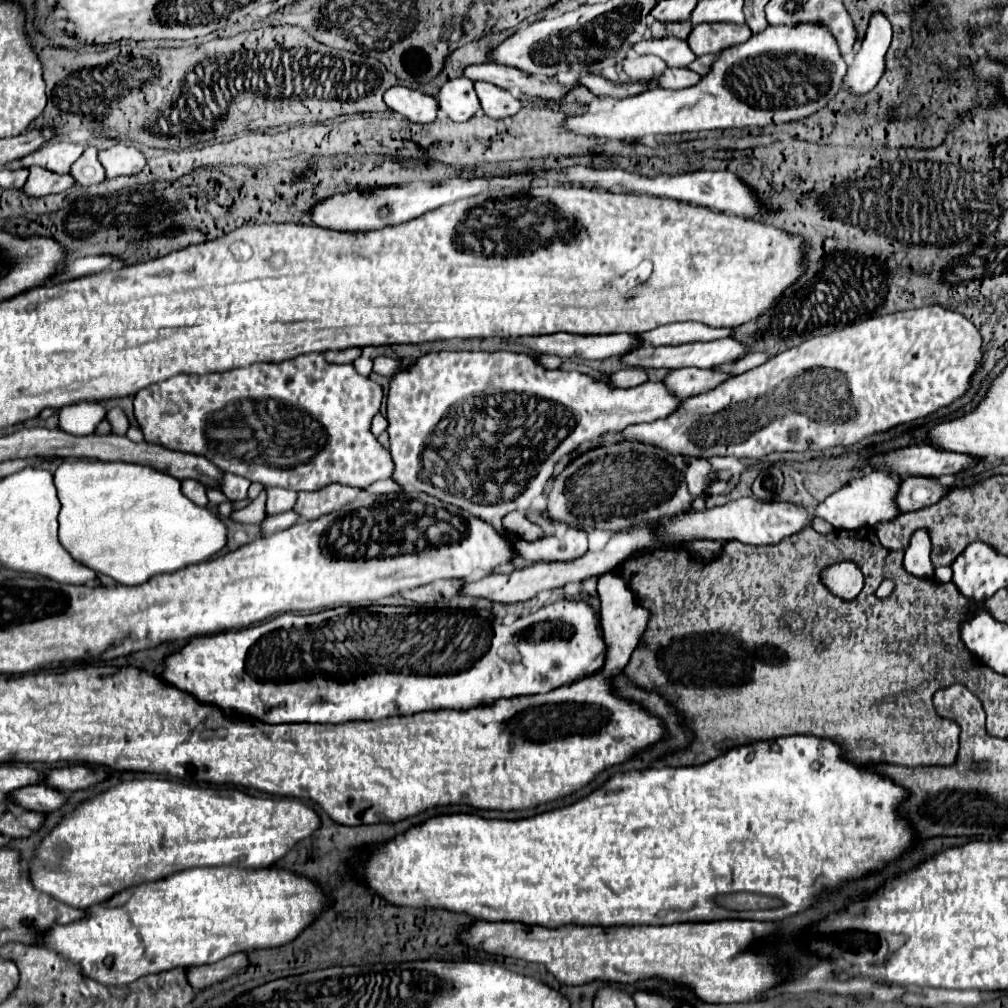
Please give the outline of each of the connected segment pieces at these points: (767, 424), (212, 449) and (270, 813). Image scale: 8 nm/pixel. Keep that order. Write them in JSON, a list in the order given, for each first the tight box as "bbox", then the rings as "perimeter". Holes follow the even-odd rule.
[{"bbox":[557,306,981,470],"perimeter":[[[923,306],[871,318],[857,326],[847,326],[839,332],[811,338],[791,350],[769,358],[765,364],[745,374],[721,382],[713,390],[691,396],[683,400],[677,412],[671,412],[667,418],[645,424],[631,424],[621,432],[607,432],[597,440],[583,442],[557,462],[557,470],[563,470],[575,458],[593,448],[617,444],[623,440],[651,444],[669,452],[671,456],[733,456],[739,460],[759,460],[771,452],[803,452],[807,448],[825,450],[831,446],[851,446],[861,438],[871,436],[873,432],[889,430],[897,424],[923,418],[963,396],[979,360],[981,336],[977,328],[965,316],[943,306]]]},{"bbox":[135,352,395,490],"perimeter":[[[307,352],[307,354],[301,354],[293,360],[285,360],[285,362],[265,362],[265,364],[251,364],[247,368],[237,368],[237,370],[229,370],[229,372],[223,372],[223,374],[203,374],[203,376],[197,376],[197,374],[179,374],[179,376],[173,376],[165,382],[159,382],[159,384],[153,384],[141,392],[137,392],[135,396],[135,418],[139,422],[139,428],[145,436],[145,442],[151,442],[151,444],[159,444],[159,446],[165,446],[169,450],[179,450],[179,452],[189,452],[189,454],[199,454],[199,456],[205,456],[209,462],[213,462],[219,470],[223,472],[233,472],[237,476],[243,476],[251,482],[259,482],[263,486],[279,486],[279,488],[299,488],[299,490],[317,490],[317,488],[323,488],[331,482],[339,482],[339,484],[349,484],[349,486],[359,486],[359,488],[367,488],[371,486],[373,482],[377,480],[387,480],[393,476],[395,472],[395,462],[391,458],[391,452],[387,448],[381,446],[381,442],[373,436],[371,432],[371,420],[373,416],[379,412],[379,406],[381,406],[381,400],[383,400],[383,388],[373,382],[371,378],[365,378],[361,376],[353,364],[329,364],[325,362],[323,354],[317,354],[317,352]],[[245,400],[251,400],[251,422],[245,422],[243,420],[243,402]]]},{"bbox":[29,778,319,908],"perimeter":[[[145,778],[145,780],[125,780],[125,782],[119,782],[107,790],[101,790],[97,792],[95,796],[91,798],[85,798],[81,800],[67,816],[63,816],[57,826],[51,830],[51,834],[47,834],[35,848],[31,860],[29,860],[29,880],[33,884],[35,890],[39,892],[45,892],[49,894],[51,898],[67,904],[67,906],[73,906],[73,908],[87,908],[89,904],[95,904],[95,902],[101,902],[101,900],[107,900],[109,896],[113,896],[113,892],[121,890],[121,888],[129,888],[129,886],[135,886],[135,884],[141,884],[141,882],[147,882],[147,880],[159,880],[159,878],[165,878],[173,872],[179,872],[179,870],[187,870],[187,868],[201,868],[201,866],[207,866],[207,868],[213,868],[213,866],[231,866],[235,862],[245,868],[267,868],[271,866],[273,862],[277,862],[279,858],[283,858],[297,840],[309,836],[315,828],[319,826],[319,818],[317,814],[307,808],[303,802],[295,800],[295,798],[269,798],[269,796],[261,796],[261,798],[253,798],[237,788],[209,788],[209,786],[187,786],[187,784],[181,784],[181,782],[171,782],[171,780],[159,780],[159,778]]]}]

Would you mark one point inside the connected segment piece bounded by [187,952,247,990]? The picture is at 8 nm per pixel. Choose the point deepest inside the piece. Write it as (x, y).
(199, 976)

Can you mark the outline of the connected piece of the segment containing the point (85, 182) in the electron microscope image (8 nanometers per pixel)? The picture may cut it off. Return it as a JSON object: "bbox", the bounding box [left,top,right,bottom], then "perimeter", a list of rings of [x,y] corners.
{"bbox":[71,146,105,186],"perimeter":[[[89,146],[85,148],[85,152],[81,154],[81,158],[71,166],[73,180],[81,186],[93,186],[105,180],[105,170],[101,166],[101,162],[97,160],[97,148]]]}

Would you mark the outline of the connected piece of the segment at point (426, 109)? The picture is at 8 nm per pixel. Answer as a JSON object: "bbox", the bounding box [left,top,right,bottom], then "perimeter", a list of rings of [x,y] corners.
{"bbox":[383,86,439,122],"perimeter":[[[405,86],[389,88],[383,100],[391,110],[403,114],[411,122],[433,122],[439,114],[439,104],[433,96]]]}

